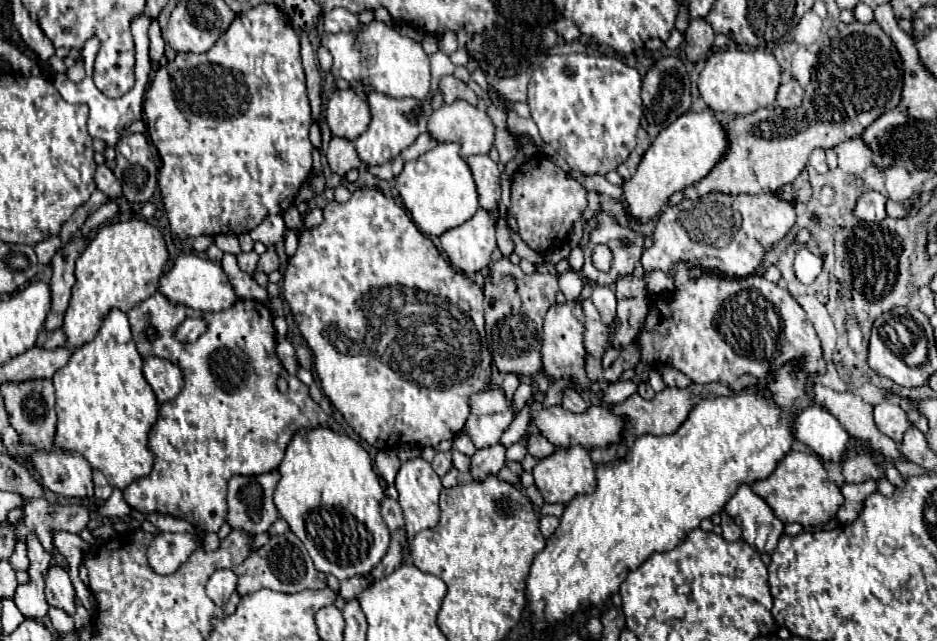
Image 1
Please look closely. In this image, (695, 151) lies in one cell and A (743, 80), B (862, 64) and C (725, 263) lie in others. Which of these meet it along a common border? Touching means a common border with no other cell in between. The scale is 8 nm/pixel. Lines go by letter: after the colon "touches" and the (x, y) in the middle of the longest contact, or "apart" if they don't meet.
A: touches (713, 111)
B: touches (717, 159)
C: touches (661, 213)

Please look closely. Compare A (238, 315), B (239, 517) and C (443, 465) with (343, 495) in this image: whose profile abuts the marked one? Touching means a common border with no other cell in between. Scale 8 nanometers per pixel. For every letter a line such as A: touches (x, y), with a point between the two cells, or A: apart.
A: touches (292, 436)
B: touches (273, 494)
C: apart

